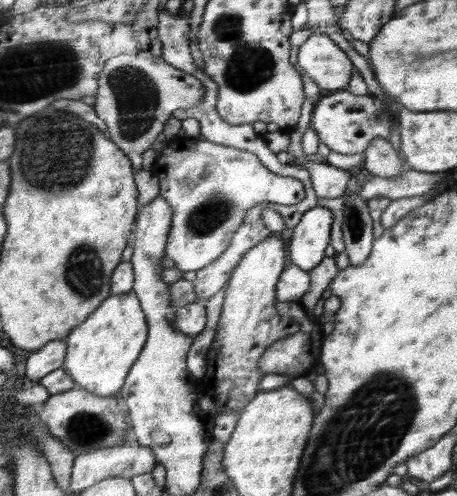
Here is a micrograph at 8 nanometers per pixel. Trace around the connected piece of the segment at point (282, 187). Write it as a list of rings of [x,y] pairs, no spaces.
[[[174,138],[167,141],[162,153],[155,158],[152,170],[159,176],[159,196],[169,201],[174,210],[166,255],[174,261],[175,268],[183,273],[201,270],[220,258],[231,246],[236,230],[243,226],[244,218],[247,218],[247,212],[252,210],[252,207],[264,202],[290,206],[306,198],[303,181],[273,173],[254,153],[214,144],[206,139],[194,142],[190,138]]]

